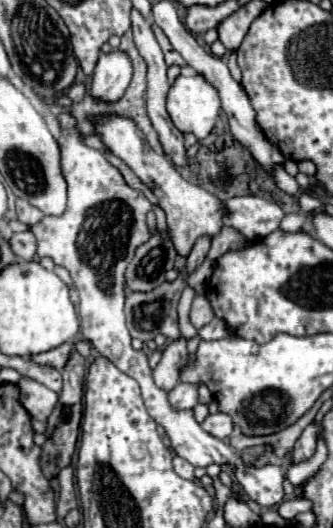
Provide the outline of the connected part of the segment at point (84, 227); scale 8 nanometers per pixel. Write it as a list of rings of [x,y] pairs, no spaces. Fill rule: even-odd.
[[[62,114],[58,120],[62,128],[60,146],[62,172],[68,182],[68,208],[64,216],[44,216],[44,220],[34,224],[30,230],[38,240],[38,256],[52,258],[54,264],[64,266],[74,280],[80,298],[78,316],[82,336],[90,340],[104,358],[114,362],[118,370],[140,384],[142,398],[152,420],[160,424],[168,434],[178,434],[180,458],[188,460],[196,468],[206,468],[210,464],[230,464],[238,484],[244,488],[244,494],[250,496],[250,500],[264,508],[280,504],[286,496],[286,472],[282,470],[282,466],[246,466],[240,452],[200,428],[200,424],[194,420],[192,410],[176,412],[166,398],[168,394],[156,388],[146,354],[132,348],[132,338],[124,320],[124,270],[132,260],[134,250],[150,238],[146,214],[152,210],[152,204],[140,190],[126,186],[120,170],[114,168],[102,152],[88,148],[78,140],[76,120],[72,116]]]

